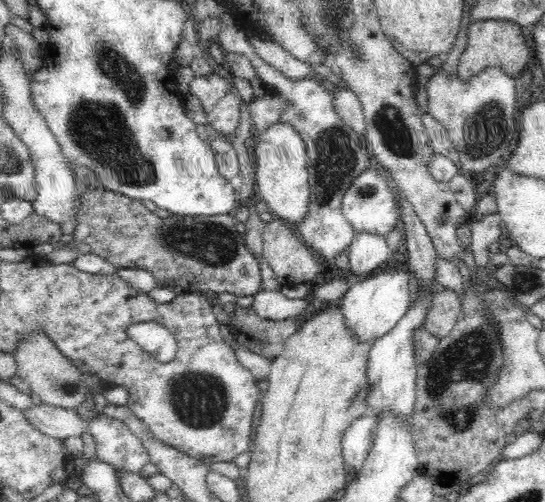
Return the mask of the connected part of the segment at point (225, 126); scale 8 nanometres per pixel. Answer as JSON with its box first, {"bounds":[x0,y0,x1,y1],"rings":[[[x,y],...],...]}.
{"bounds":[206,90,241,141],"rings":[[[235,90],[228,91],[206,115],[208,123],[219,133],[230,137],[232,141],[239,125],[241,99]]]}

